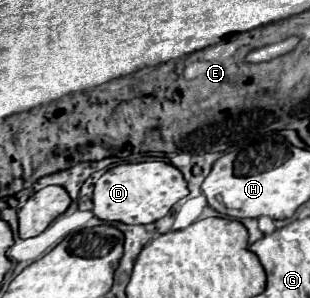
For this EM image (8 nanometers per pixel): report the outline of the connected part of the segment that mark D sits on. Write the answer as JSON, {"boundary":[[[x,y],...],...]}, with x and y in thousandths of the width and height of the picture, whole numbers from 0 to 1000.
{"boundary":[[[519,537],[448,544],[448,550],[384,550],[345,570],[313,611],[300,644],[300,718],[332,745],[397,745],[397,752],[487,752],[526,732],[558,685],[610,651],[590,584]]]}

